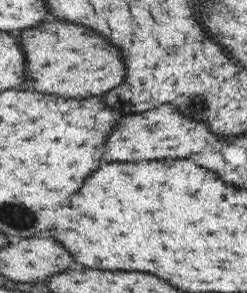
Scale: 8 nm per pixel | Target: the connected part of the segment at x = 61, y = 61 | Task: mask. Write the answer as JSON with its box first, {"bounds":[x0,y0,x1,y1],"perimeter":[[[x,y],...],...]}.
{"bounds":[19,21,126,97],"perimeter":[[[53,21],[35,25],[31,29],[21,31],[19,45],[25,53],[27,65],[23,89],[53,93],[61,97],[99,96],[116,88],[126,76],[119,49],[115,49],[97,33],[91,33],[91,29],[83,29],[75,23]]]}

